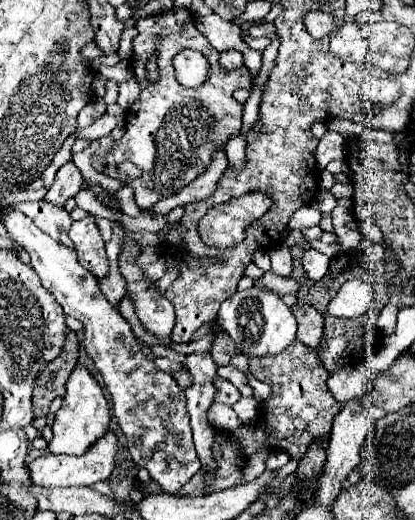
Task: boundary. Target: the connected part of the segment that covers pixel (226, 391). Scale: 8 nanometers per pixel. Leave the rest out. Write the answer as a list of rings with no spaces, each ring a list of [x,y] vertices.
[[[217,377],[217,403],[225,403],[225,405],[233,405],[237,399],[241,397],[241,393],[237,393],[235,385],[223,377]]]

